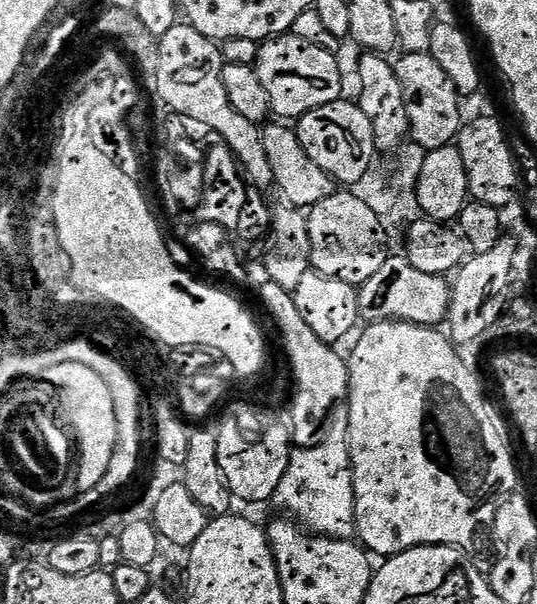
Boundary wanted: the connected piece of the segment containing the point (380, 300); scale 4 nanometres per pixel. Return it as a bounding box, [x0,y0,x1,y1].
[358,256,452,328]

